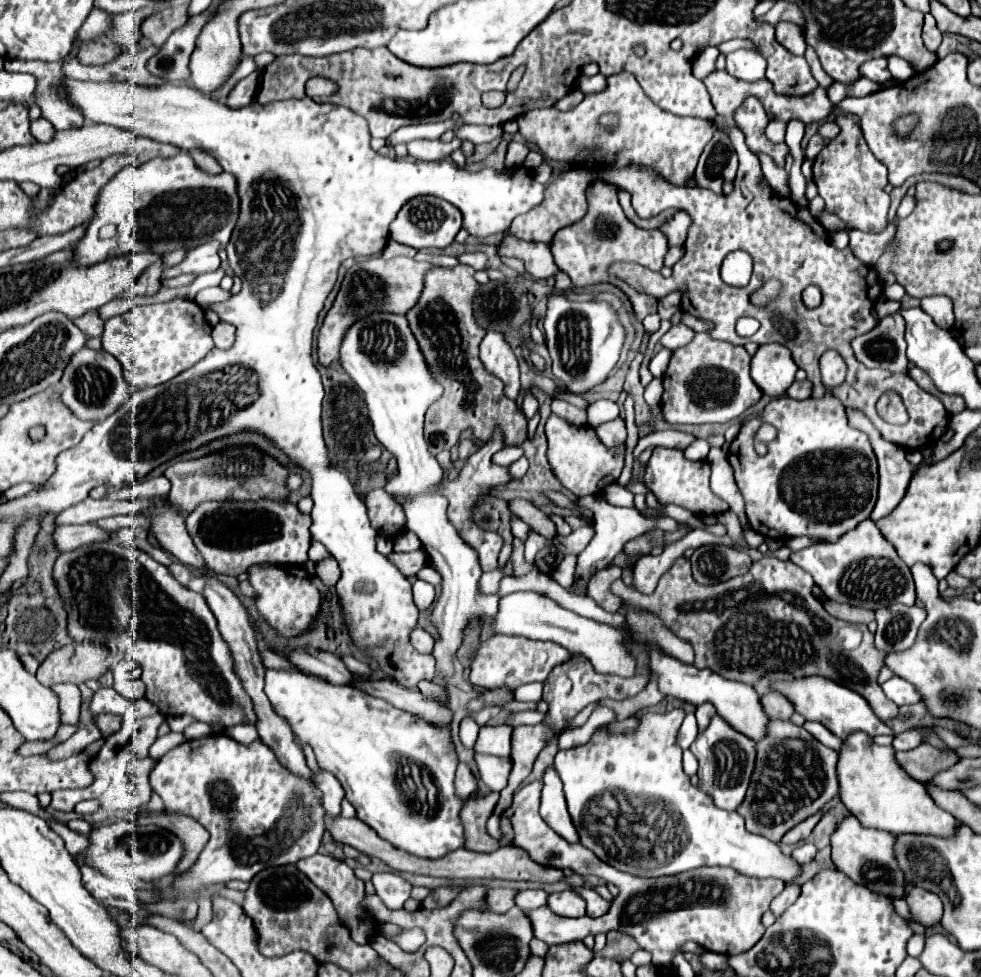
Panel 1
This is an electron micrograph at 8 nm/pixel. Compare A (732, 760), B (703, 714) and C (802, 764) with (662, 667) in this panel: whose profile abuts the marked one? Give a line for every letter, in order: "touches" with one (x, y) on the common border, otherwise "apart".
A: touches (735, 728)
B: touches (711, 704)
C: touches (767, 732)

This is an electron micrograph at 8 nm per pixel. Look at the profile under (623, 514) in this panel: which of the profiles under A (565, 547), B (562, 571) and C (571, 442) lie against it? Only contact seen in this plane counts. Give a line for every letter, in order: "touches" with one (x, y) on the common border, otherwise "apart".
A: touches (590, 542)
B: touches (575, 570)
C: touches (588, 494)

